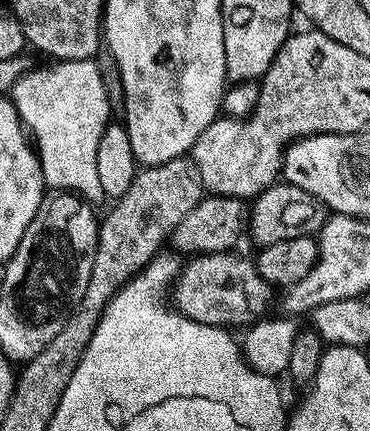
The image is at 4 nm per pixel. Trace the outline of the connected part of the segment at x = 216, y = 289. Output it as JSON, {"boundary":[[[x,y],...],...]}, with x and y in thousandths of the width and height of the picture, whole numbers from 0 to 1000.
{"boundary":[[[635,582],[622,585],[557,585],[549,589],[530,589],[516,596],[519,603],[511,613],[500,610],[495,619],[489,619],[486,631],[473,645],[470,657],[459,668],[459,696],[470,708],[473,722],[489,724],[503,738],[514,738],[524,747],[546,747],[549,752],[565,752],[568,756],[578,756],[581,761],[611,761],[619,766],[641,766],[638,761],[657,763],[662,756],[684,754],[697,738],[722,735],[727,731],[730,719],[724,712],[738,712],[741,705],[741,687],[735,696],[735,684],[741,684],[741,671],[732,659],[719,657],[719,652],[697,636],[697,626],[692,624],[689,610],[678,601],[670,603],[659,594],[638,594],[641,587]]]}

